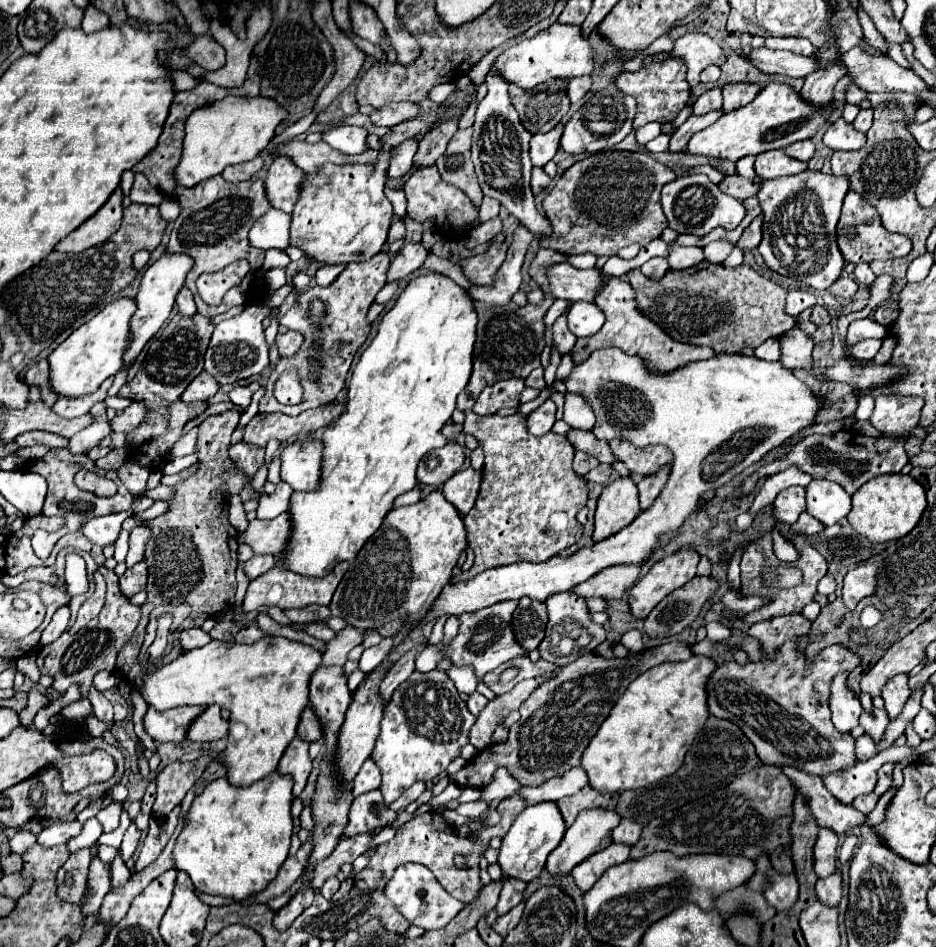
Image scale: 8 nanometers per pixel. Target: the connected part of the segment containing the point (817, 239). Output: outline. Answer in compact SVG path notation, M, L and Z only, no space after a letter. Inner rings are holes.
M805 170L795 176L781 176L773 180L761 178L757 200L763 210L763 240L759 244L759 252L765 264L777 274L805 282L815 290L829 288L841 276L845 264L837 246L835 226L847 192L849 178L825 174L821 170ZM799 238L807 240L805 248L799 246Z

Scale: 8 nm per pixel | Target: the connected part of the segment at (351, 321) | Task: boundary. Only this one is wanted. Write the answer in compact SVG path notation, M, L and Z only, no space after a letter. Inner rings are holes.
M381 252L377 256L373 256L371 260L365 262L353 262L347 264L347 268L339 274L339 278L329 284L329 286L313 286L311 290L301 294L301 306L293 306L289 308L289 312L279 320L279 324L287 326L293 332L303 332L305 336L305 344L301 346L301 350L297 352L297 356L293 358L281 358L279 364L275 366L275 370L269 375L269 382L267 382L267 392L259 402L259 412L285 412L285 414L299 414L305 412L309 408L317 408L321 404L333 402L337 398L337 394L343 390L345 386L345 378L349 372L349 366L353 362L355 352L359 350L359 346L367 340L369 336L369 324L365 322L367 310L375 300L375 294L385 286L387 282L387 270L389 270L389 256L387 252ZM311 298L321 298L327 304L327 316L323 320L323 330L321 330L321 362L323 362L323 374L319 380L311 382L309 376L301 378L301 384L305 386L305 398L301 404L297 406L283 406L273 398L273 386L275 382L287 370L287 368L295 368L299 374L305 370L307 366L307 350L309 350L309 322L307 322L307 304Z

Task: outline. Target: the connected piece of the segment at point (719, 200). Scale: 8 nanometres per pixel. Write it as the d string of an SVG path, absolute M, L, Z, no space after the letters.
M705 174L675 178L673 182L665 184L661 190L661 206L669 220L669 226L677 234L703 236L703 234L709 234L715 226L723 226L723 228L731 230L731 228L737 228L745 216L743 202L719 192L717 184L713 184Z

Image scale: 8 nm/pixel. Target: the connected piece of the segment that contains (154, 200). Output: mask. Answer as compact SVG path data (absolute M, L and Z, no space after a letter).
M135 174L135 182L133 182L133 188L129 192L129 198L137 204L155 204L155 206L159 206L163 200L163 196L159 196L157 188L153 188L149 184L145 174Z

